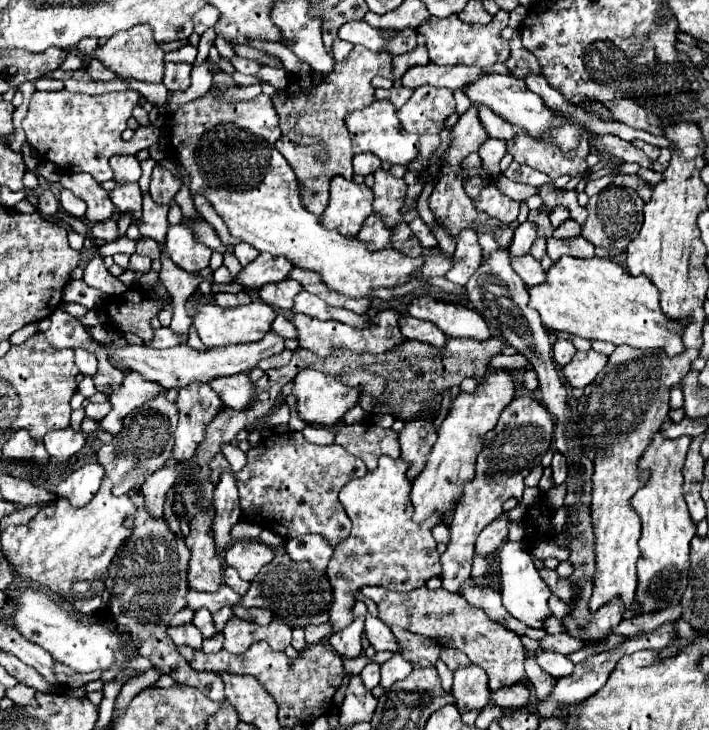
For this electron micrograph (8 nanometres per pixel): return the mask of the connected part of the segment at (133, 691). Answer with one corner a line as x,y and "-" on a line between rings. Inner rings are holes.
147,670
147,672
143,672
143,674
135,676
133,680
129,680
129,682
121,688
121,692
119,692
117,700
115,700
115,710
123,712
123,708
127,708
129,702
131,702
143,688
155,684
155,682
159,680
159,676
161,676
161,674
155,672
155,670

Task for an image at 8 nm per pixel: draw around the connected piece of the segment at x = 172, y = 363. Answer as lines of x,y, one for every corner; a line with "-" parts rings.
269,332
263,340
259,340
255,344
233,344
227,348
211,348
211,350
203,350
203,352
193,350
187,344
163,348
163,350
155,350
149,346
131,346
131,344
125,348
117,348
117,350
111,350
111,346
105,346
105,344
103,344
103,348
113,358
113,364
123,364
123,366
131,368
131,372
139,372
147,380
157,382
165,390
169,390
169,388
187,386
191,382
209,382
219,376
233,376
233,374
241,374
241,372
251,372
259,364
259,360
283,352
285,338
275,332

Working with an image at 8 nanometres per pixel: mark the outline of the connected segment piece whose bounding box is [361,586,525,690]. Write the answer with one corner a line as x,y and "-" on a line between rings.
371,586
363,588
361,594
377,604
379,618
387,626
401,626
409,632
423,634
441,646
451,646
465,652
473,664
481,666
487,672
491,690
517,684
521,682
521,678
525,678
525,670
523,670
525,652
519,636
503,628
495,620
487,618
483,610
471,608
471,604
463,600
463,596
447,592
445,588
437,588
437,590
417,588
411,592
395,592
395,590
371,588

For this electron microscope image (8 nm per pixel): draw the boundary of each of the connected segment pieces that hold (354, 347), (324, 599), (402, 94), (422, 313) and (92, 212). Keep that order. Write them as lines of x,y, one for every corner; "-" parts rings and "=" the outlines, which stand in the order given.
379,310
369,320
369,326
365,326
365,328
339,324
335,320
327,320
327,322
311,320
309,316
293,316
293,324
299,330
301,348
315,352
319,358
325,358
325,356
331,356
335,348
351,350
355,354
381,354
381,352
389,352
389,350
397,348
399,344
403,344
407,340
399,330
399,318
401,318
401,314
397,310
=
277,552
271,564
263,566
257,580
251,582
251,588
247,594
239,596
237,592
231,592
231,588
223,586
219,592
207,594
207,592
195,592
191,590
187,594
187,606
191,610
207,608
209,612
217,612
223,606
243,606
243,608
269,608
277,620
283,620
291,628
299,626
305,628
307,624
323,624
329,622
329,608
333,604
333,586
325,572
315,570
309,562
293,562
287,552
=
399,86
399,88
389,88
389,90
375,90
375,100
387,100
387,102
391,102
395,108
401,108
407,100
409,100
409,96
411,96
411,88
403,88
403,86
=
423,294
415,296
409,302
407,312
413,318
433,322
449,338
475,338
475,340
491,338
491,330
483,320
483,316
463,304
433,300
433,296
=
65,174
61,178
61,186
71,190
75,196
79,196
87,204
85,218
89,222
103,222
107,218
113,218
115,206
109,200
109,192
103,190
93,176
87,174

